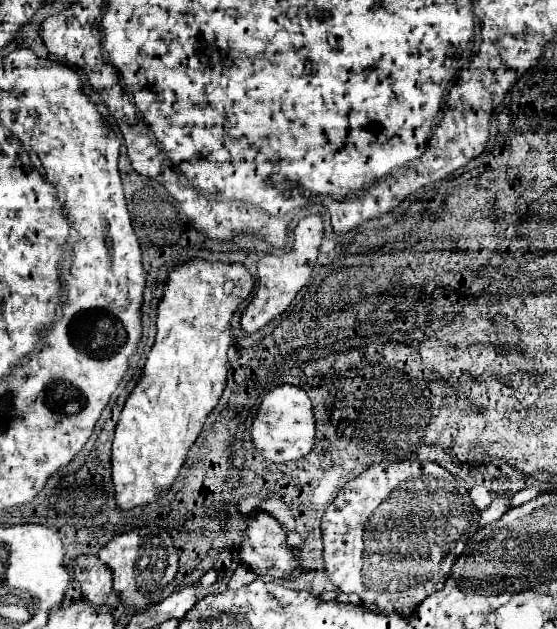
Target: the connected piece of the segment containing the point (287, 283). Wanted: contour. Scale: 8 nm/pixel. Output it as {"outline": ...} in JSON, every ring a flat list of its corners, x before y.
{"outline":[[310,215,296,225,292,251,278,253,278,255,262,255,258,259,258,287,252,293,248,307,244,309,242,325,240,325,244,335,258,331,268,321,272,321,274,317,278,317,280,313,286,311,286,307,292,303,296,293,310,279,310,273,312,273,312,267,316,263,316,255,318,255,320,245,322,245,322,219,320,219,320,215]]}

